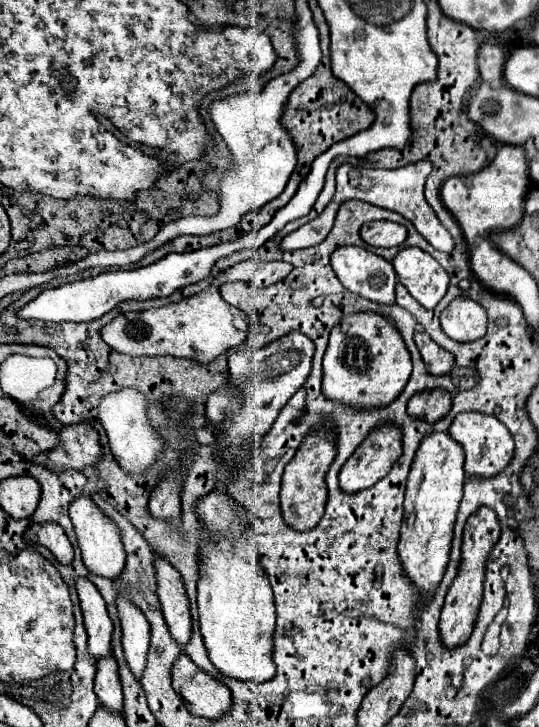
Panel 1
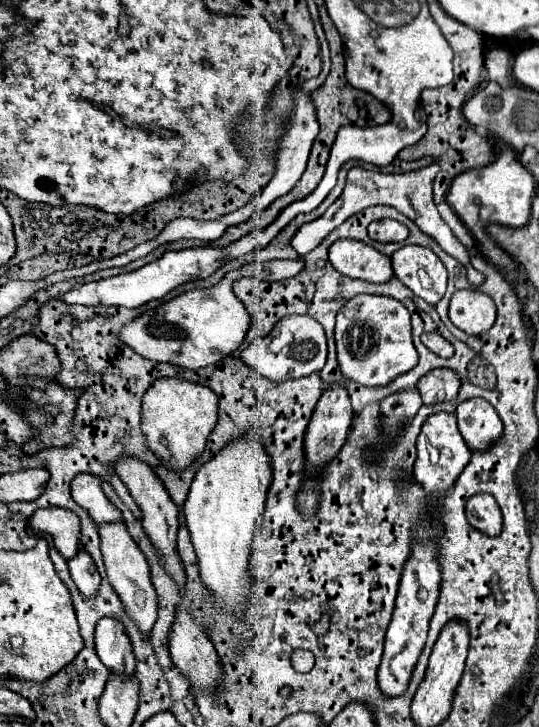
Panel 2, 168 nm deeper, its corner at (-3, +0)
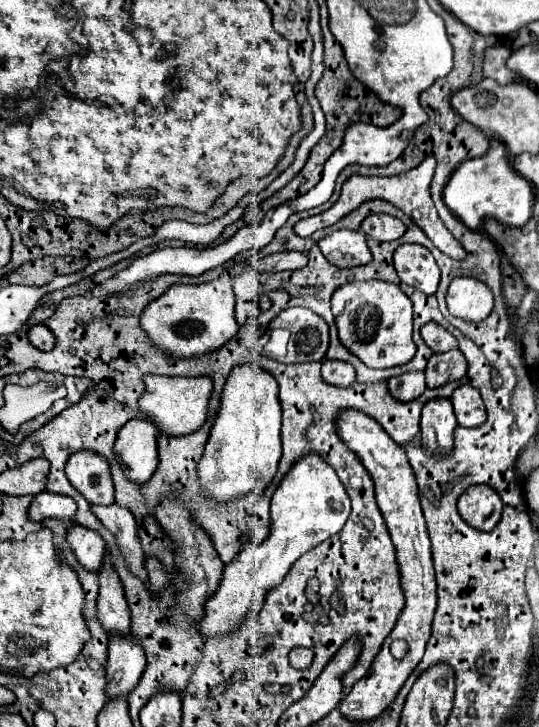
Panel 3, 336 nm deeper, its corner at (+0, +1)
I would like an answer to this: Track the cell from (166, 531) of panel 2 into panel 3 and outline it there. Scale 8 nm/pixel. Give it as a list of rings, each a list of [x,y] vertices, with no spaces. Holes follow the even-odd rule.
[[[132,419],[128,421],[116,439],[114,445],[114,455],[116,459],[120,457],[122,469],[126,473],[126,477],[130,481],[134,481],[136,485],[146,485],[150,481],[150,477],[154,475],[156,467],[158,467],[158,435],[156,435],[156,427],[152,427],[152,423],[144,423],[144,419]]]

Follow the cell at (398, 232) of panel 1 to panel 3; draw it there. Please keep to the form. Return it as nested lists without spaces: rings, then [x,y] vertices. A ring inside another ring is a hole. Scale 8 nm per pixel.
[[[370,215],[364,219],[360,227],[368,237],[376,241],[396,241],[404,235],[406,225],[392,215]]]

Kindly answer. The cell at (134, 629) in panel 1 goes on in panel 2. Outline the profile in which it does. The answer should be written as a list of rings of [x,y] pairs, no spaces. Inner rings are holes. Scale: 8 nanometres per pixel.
[[[123,520],[117,524],[103,524],[103,528],[99,528],[99,534],[101,534],[101,552],[109,582],[123,600],[123,604],[127,606],[127,614],[131,616],[131,620],[139,626],[143,634],[149,634],[157,620],[157,592],[151,584],[147,558],[141,552],[141,548],[135,544],[135,540],[129,536],[127,524]]]

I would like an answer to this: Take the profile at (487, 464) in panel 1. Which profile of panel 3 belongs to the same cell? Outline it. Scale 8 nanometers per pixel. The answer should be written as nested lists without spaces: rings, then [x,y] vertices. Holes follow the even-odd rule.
[[[470,385],[458,387],[450,401],[454,405],[458,425],[476,427],[486,421],[486,407],[482,403],[480,393],[474,387],[470,387]]]

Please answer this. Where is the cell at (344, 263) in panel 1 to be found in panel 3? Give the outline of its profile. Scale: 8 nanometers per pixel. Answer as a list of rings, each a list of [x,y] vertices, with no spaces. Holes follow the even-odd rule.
[[[334,231],[318,245],[324,257],[340,269],[352,269],[372,261],[372,253],[366,245],[366,235],[362,231]]]

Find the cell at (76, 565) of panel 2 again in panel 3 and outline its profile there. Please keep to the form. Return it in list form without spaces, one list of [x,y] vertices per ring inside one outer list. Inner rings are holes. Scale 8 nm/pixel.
[[[72,525],[72,529],[68,531],[68,545],[72,549],[72,553],[76,555],[78,563],[94,573],[94,571],[100,571],[102,563],[104,563],[104,555],[106,555],[106,549],[104,549],[104,541],[100,539],[100,535],[96,535],[94,531],[88,531],[80,525]]]

